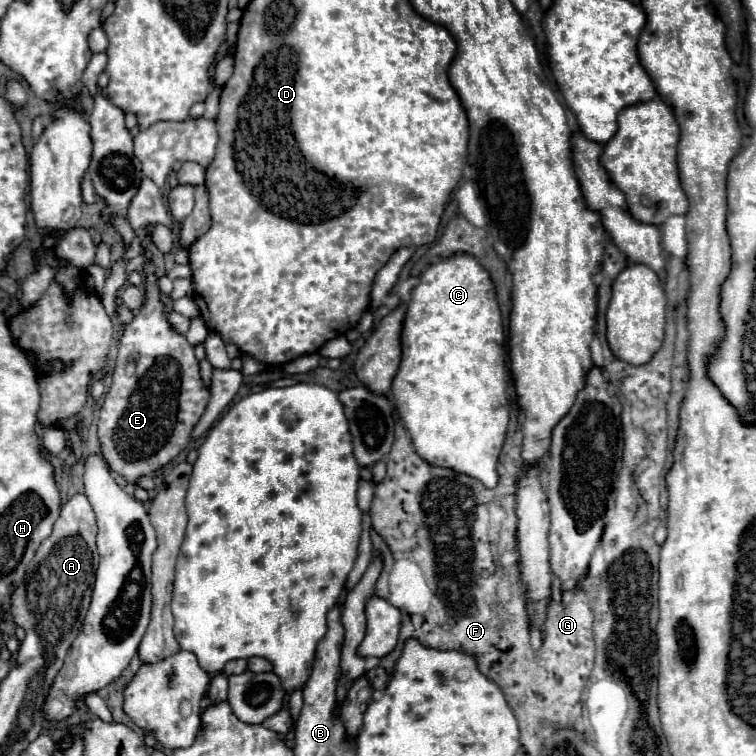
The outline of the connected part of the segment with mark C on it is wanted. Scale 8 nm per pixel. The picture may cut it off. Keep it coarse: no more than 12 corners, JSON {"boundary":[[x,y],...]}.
{"boundary":[[472,255],[412,289],[394,405],[416,453],[498,483],[502,315]]}

